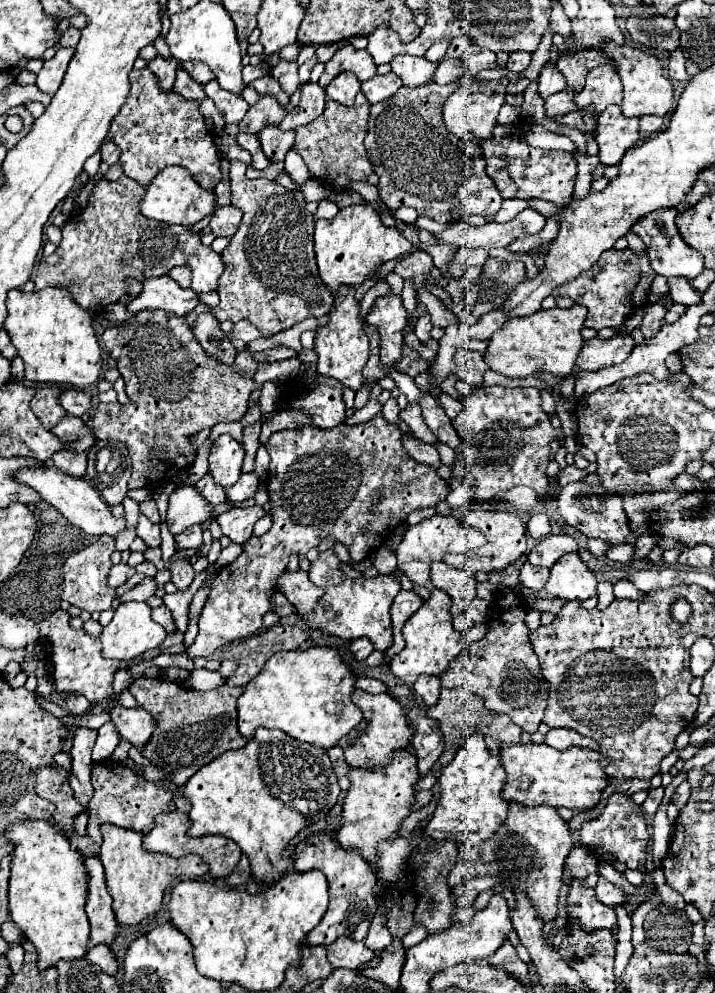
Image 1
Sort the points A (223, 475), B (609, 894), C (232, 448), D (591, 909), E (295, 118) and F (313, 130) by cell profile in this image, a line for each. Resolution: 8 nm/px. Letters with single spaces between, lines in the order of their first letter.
A C
B
D
E
F

